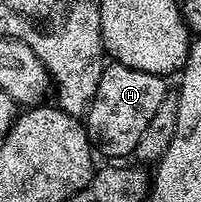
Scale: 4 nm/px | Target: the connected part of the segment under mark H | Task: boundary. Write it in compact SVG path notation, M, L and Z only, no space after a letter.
M110 61L99 76L99 88L89 101L89 108L83 115L83 125L89 131L90 143L98 155L106 154L109 160L125 160L132 155L150 123L167 95L166 79L159 74L139 72L127 68L121 62Z

